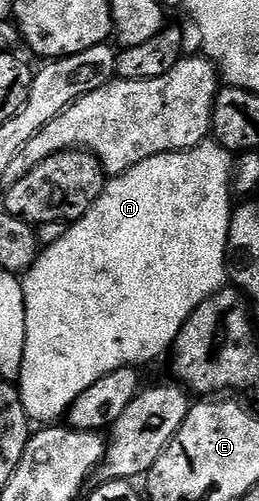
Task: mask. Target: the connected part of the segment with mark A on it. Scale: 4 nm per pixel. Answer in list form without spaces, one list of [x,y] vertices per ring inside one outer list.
[[[207,139],[201,145],[185,149],[179,153],[165,153],[164,155],[156,155],[152,159],[144,159],[144,163],[136,163],[136,167],[132,167],[128,171],[111,176],[106,183],[106,189],[100,195],[100,199],[96,199],[96,203],[92,203],[92,207],[86,214],[76,222],[69,224],[64,235],[60,235],[60,239],[56,239],[56,243],[45,246],[39,252],[38,257],[34,260],[34,264],[25,270],[24,276],[21,278],[22,290],[24,291],[24,307],[26,308],[26,346],[24,347],[24,363],[22,364],[22,374],[16,378],[18,391],[22,395],[24,403],[24,411],[31,422],[34,423],[54,423],[59,419],[65,418],[66,413],[72,407],[72,403],[83,393],[88,391],[88,387],[92,387],[92,383],[96,383],[96,379],[104,379],[104,375],[112,375],[112,371],[120,371],[121,369],[129,369],[131,367],[143,367],[149,361],[154,361],[162,352],[165,354],[167,350],[173,346],[174,341],[180,335],[180,331],[184,327],[184,323],[188,323],[188,319],[192,315],[192,311],[196,311],[196,307],[200,307],[200,303],[204,303],[204,299],[208,299],[213,293],[223,288],[228,281],[228,270],[226,267],[226,244],[228,243],[228,235],[230,234],[230,219],[232,216],[232,204],[230,205],[230,197],[232,198],[232,178],[234,176],[235,158],[228,152],[225,147],[219,145],[213,139]]]

